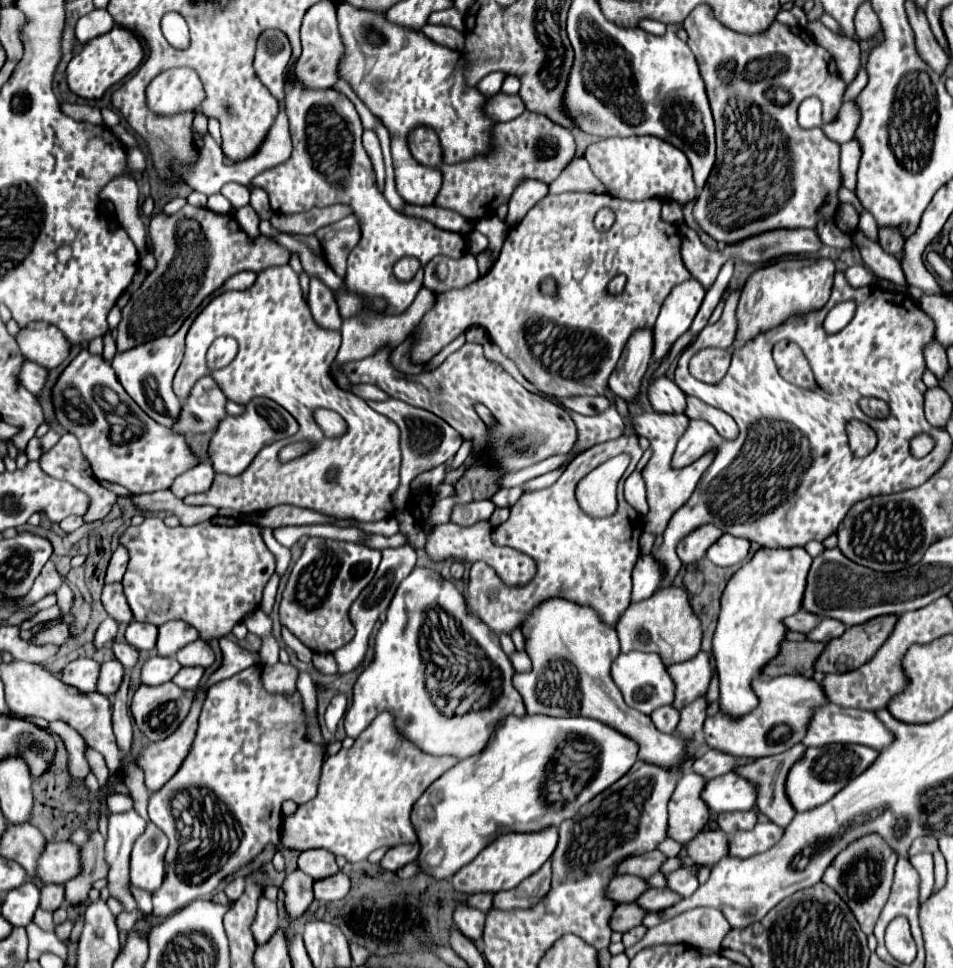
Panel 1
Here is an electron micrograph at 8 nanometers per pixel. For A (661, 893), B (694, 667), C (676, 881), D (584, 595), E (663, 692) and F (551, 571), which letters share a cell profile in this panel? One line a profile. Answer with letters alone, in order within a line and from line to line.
A
B
C
D F
E

